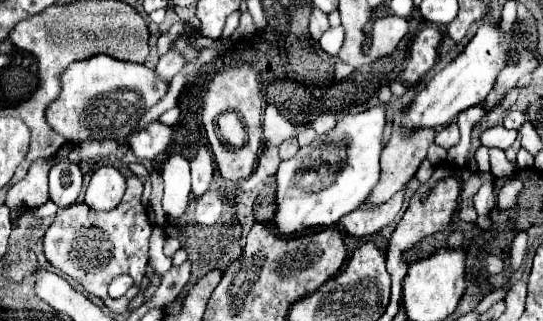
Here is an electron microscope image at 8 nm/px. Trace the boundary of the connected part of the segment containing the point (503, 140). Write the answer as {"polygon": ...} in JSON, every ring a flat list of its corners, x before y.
{"polygon":[[495,125,491,129,485,129,481,135,481,145,485,147,497,147,497,149,509,149,517,139,517,131,509,131,503,125]]}

